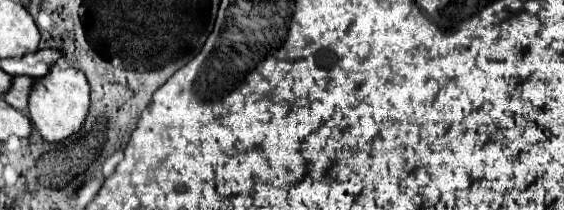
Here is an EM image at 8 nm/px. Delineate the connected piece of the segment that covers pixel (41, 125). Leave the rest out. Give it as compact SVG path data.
M63 63L53 65L49 75L35 81L33 91L29 95L29 113L31 113L33 125L39 129L45 141L59 143L81 131L91 107L89 91L91 89L89 89L87 77L79 69L71 65L63 65Z

